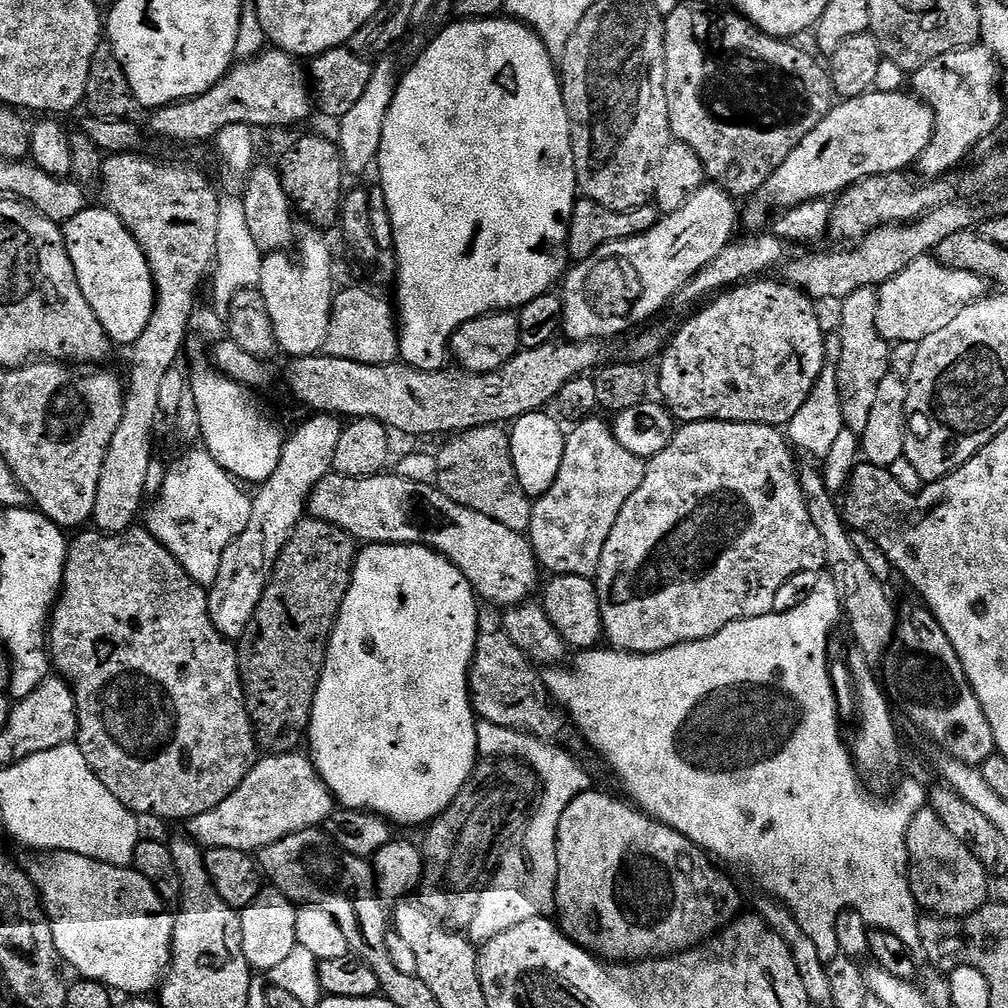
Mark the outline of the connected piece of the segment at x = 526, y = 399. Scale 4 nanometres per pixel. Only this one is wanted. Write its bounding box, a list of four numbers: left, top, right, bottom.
[284,340,604,436]

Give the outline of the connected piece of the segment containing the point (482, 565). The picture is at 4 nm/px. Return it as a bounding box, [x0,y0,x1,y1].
[307,474,542,606]

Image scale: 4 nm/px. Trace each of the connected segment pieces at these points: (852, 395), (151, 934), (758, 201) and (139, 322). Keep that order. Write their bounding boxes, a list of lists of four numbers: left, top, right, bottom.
[[836,288,889,434],[26,852,176,998],[742,90,936,230],[62,206,156,346]]

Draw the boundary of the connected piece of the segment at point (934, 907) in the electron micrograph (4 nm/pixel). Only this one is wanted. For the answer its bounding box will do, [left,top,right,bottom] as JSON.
[908,806,990,920]

